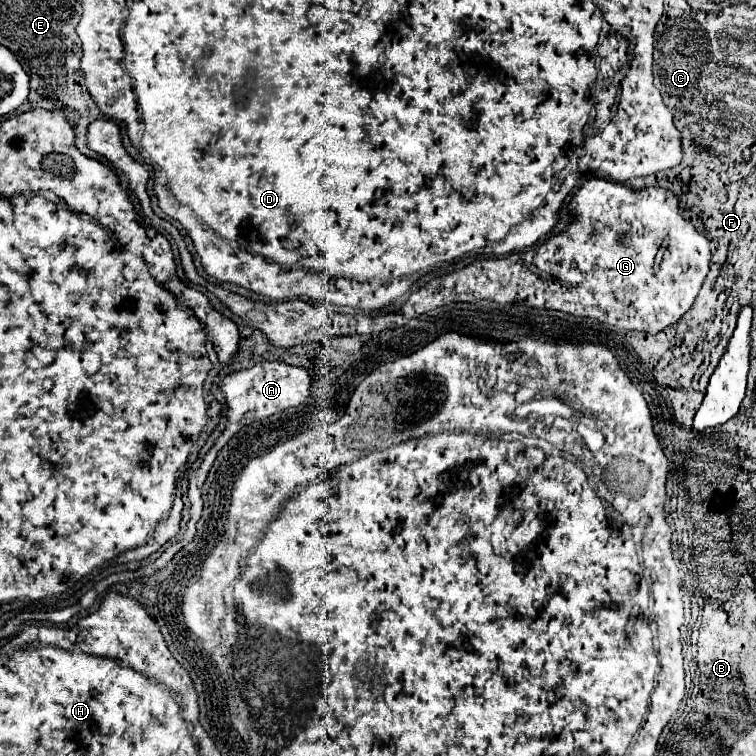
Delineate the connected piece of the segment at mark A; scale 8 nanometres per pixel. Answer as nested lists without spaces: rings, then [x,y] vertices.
[[[279,361],[259,363],[259,365],[253,365],[253,367],[249,367],[249,369],[241,369],[241,371],[235,371],[235,373],[225,375],[225,377],[221,379],[221,383],[219,383],[219,391],[223,393],[223,397],[225,397],[225,401],[227,401],[227,405],[229,405],[229,409],[227,409],[227,425],[225,425],[221,437],[215,441],[215,445],[213,445],[213,447],[209,449],[209,453],[205,455],[203,463],[199,465],[199,469],[195,469],[195,471],[189,475],[189,491],[187,491],[187,497],[189,497],[189,501],[191,501],[191,519],[189,519],[189,523],[187,523],[185,537],[183,537],[179,543],[173,543],[171,547],[167,547],[167,549],[161,553],[161,557],[159,557],[157,561],[153,561],[151,565],[147,565],[147,567],[143,567],[143,569],[139,569],[139,571],[133,573],[131,571],[123,571],[112,574],[112,576],[106,577],[109,579],[103,579],[97,583],[95,586],[95,600],[93,587],[92,590],[83,595],[79,600],[79,609],[81,609],[79,613],[91,607],[97,597],[99,597],[103,591],[108,590],[110,586],[119,582],[129,583],[133,581],[133,579],[137,579],[137,577],[143,577],[145,573],[153,573],[153,571],[157,571],[157,569],[163,569],[163,567],[173,559],[173,555],[175,555],[179,549],[183,549],[183,545],[187,545],[187,543],[191,541],[191,537],[193,537],[193,533],[195,533],[195,523],[199,521],[201,509],[203,509],[201,485],[205,483],[207,473],[209,473],[209,467],[213,465],[213,461],[215,461],[219,449],[221,449],[235,433],[239,433],[245,425],[249,425],[249,423],[253,423],[253,421],[259,421],[259,419],[265,419],[265,417],[269,417],[269,415],[273,415],[273,413],[279,413],[279,411],[283,411],[283,409],[289,409],[289,407],[295,407],[295,405],[305,403],[305,401],[309,399],[309,395],[311,395],[309,389],[311,389],[311,377],[309,377],[309,373],[307,373],[303,367],[293,367],[293,365],[285,365],[285,363],[279,363]]]

